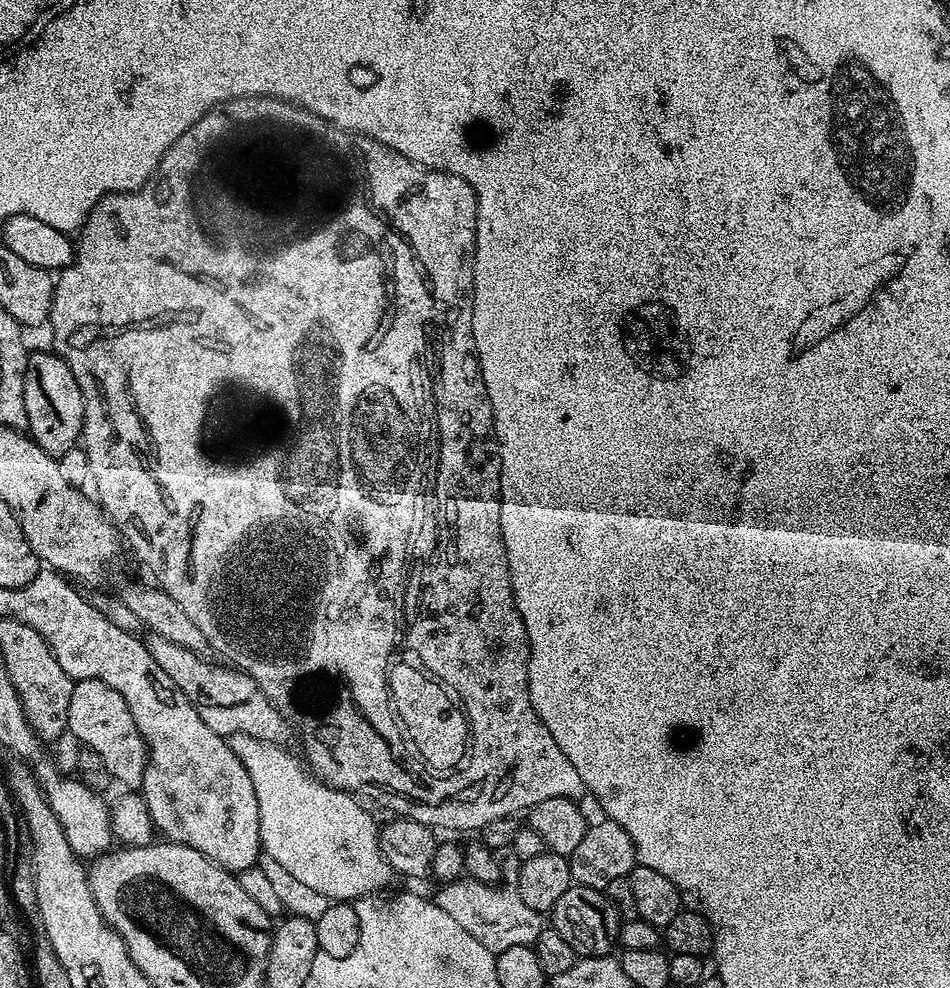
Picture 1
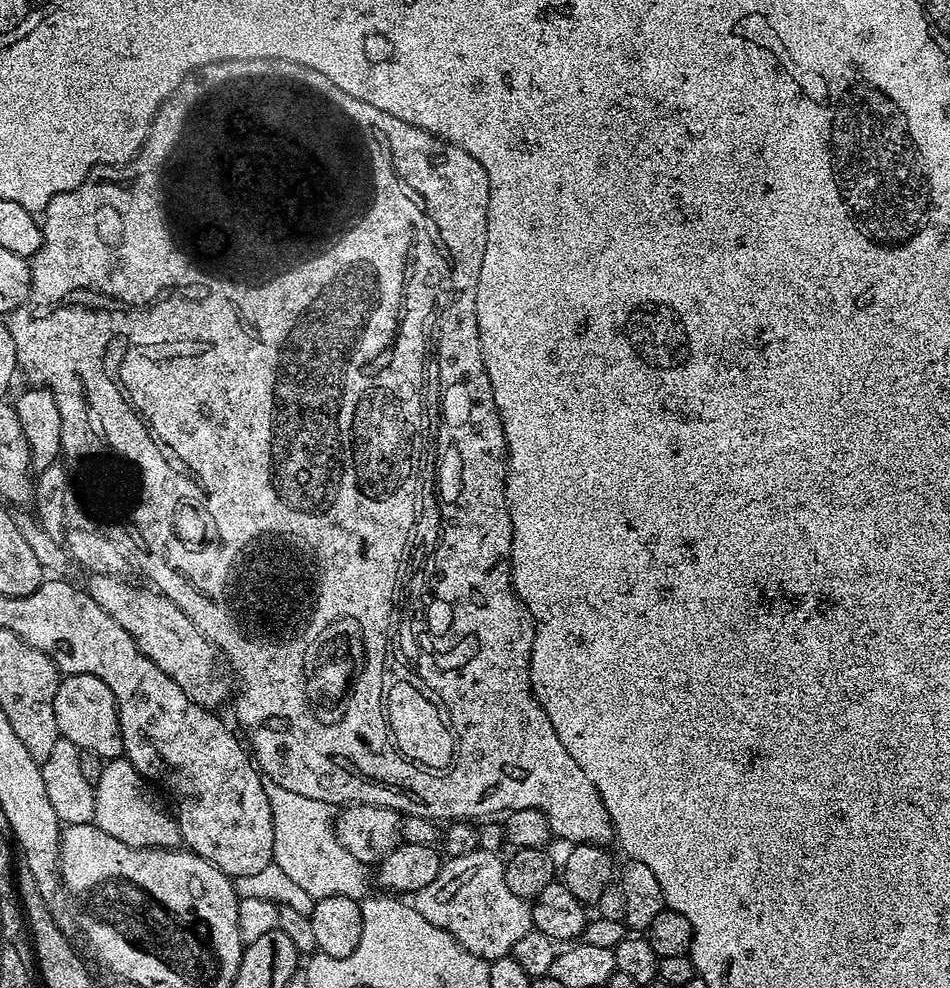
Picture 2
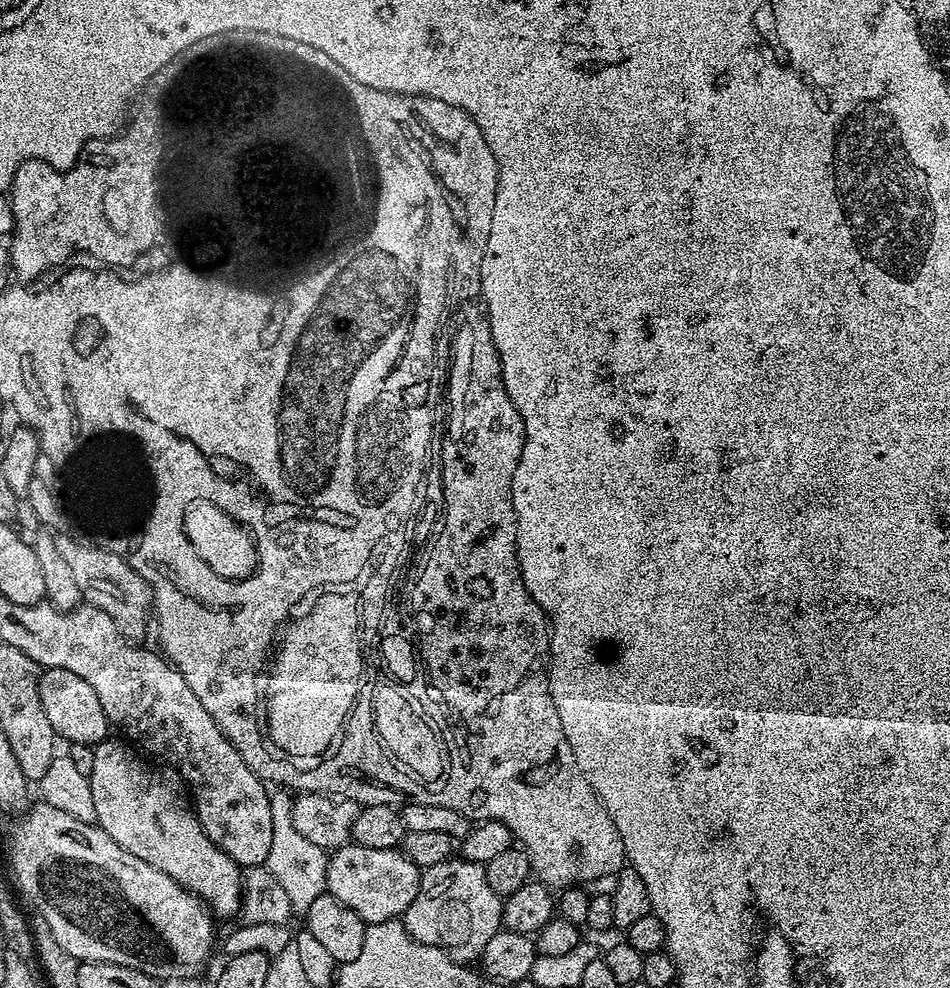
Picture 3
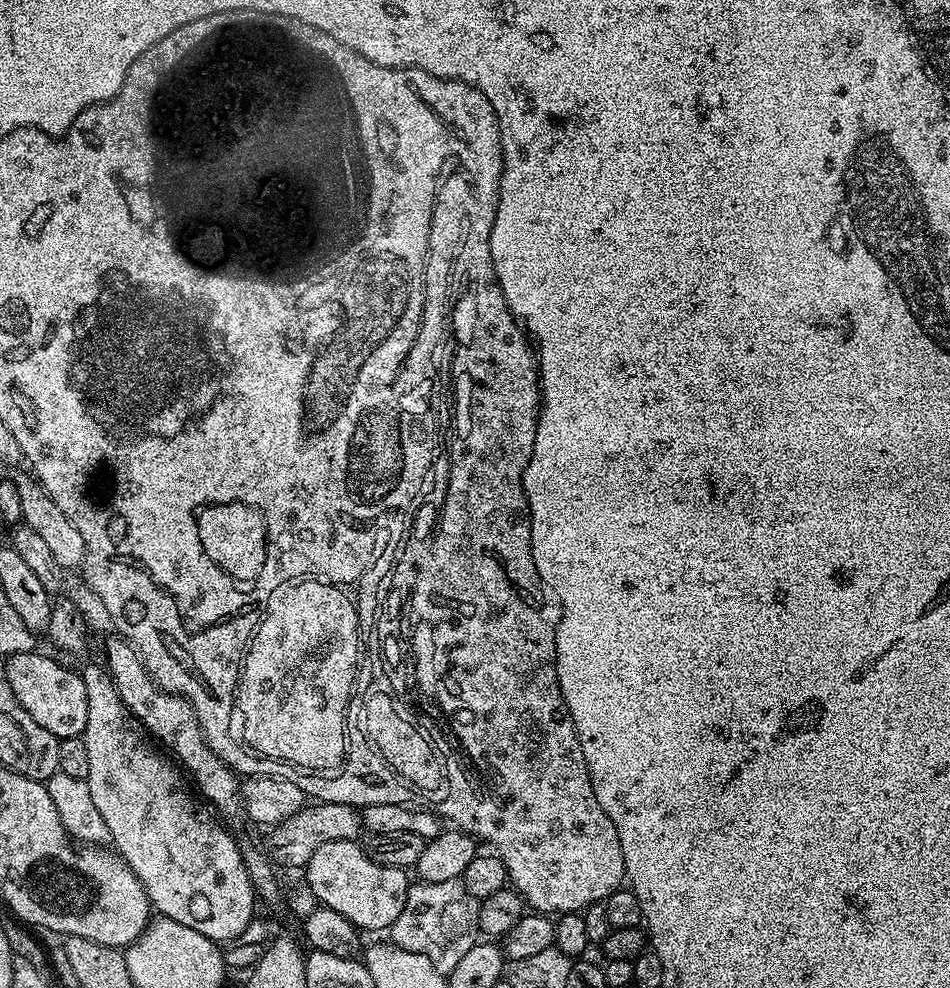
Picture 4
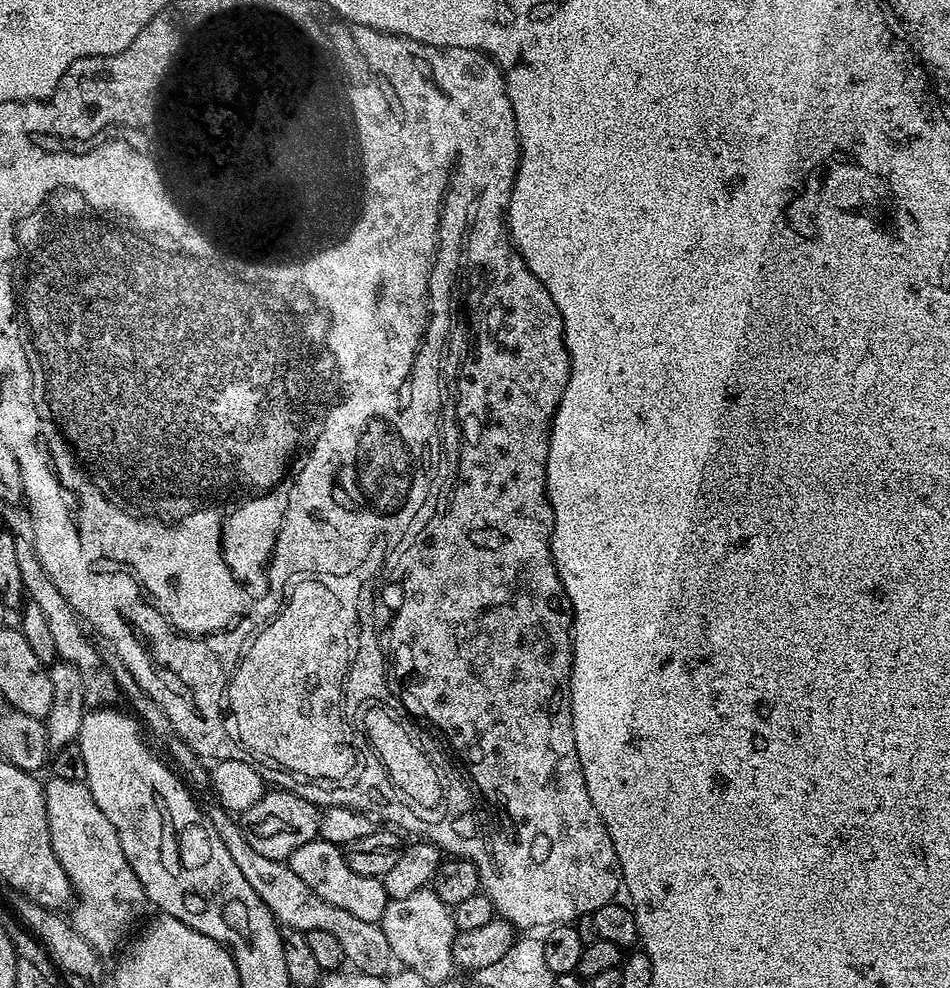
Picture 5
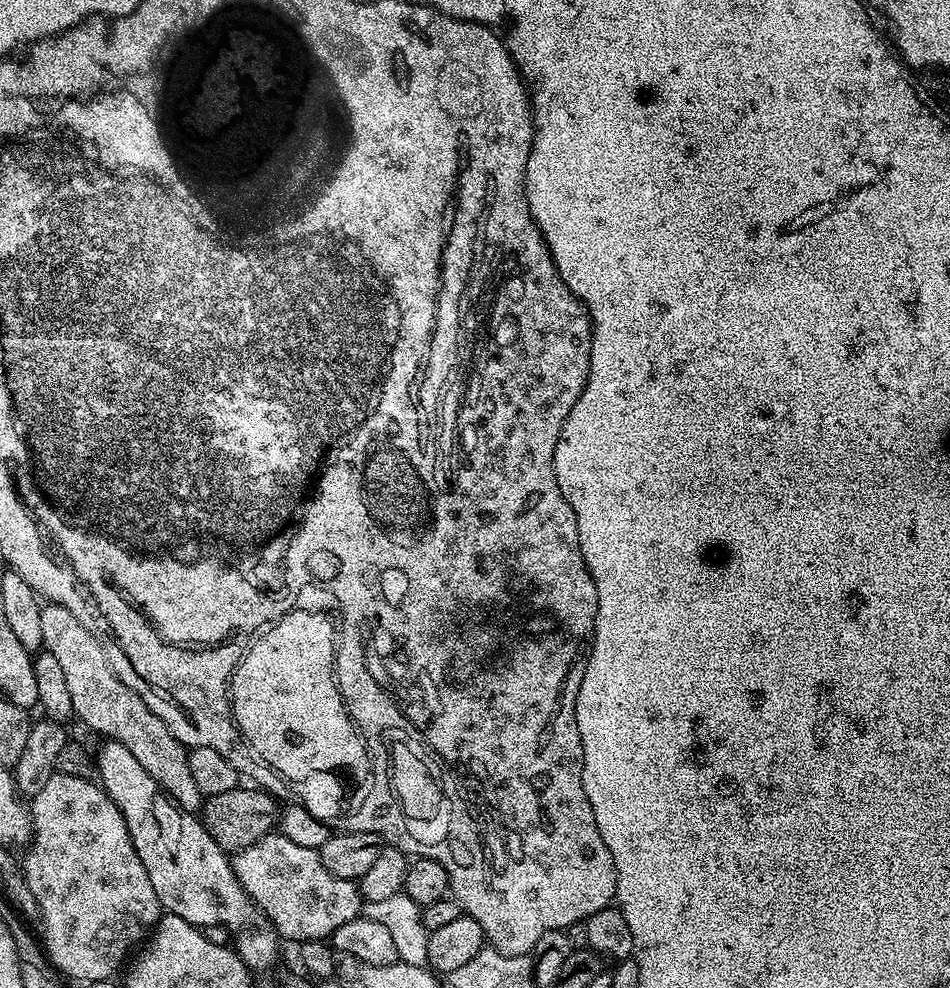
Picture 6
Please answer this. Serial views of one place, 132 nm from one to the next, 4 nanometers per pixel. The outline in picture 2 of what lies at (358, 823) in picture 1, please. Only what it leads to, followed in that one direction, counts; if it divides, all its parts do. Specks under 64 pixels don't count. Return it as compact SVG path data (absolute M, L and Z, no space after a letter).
M272 778L264 780L264 789L270 802L270 814L274 818L274 863L297 886L302 886L313 901L339 896L345 890L350 890L354 900L365 899L370 892L369 869L342 846L336 836L334 812L330 805L296 792L291 786L278 784Z

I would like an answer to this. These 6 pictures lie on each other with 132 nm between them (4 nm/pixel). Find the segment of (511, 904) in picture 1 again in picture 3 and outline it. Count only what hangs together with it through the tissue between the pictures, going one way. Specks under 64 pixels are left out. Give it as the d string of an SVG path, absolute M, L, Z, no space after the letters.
M453 858L438 866L423 869L420 889L414 902L410 902L410 906L404 911L402 923L412 939L442 950L452 960L472 962L484 953L486 942L490 942L490 938L494 938L494 934L501 931L503 918L502 897L486 880L485 865L475 864L473 860Z

